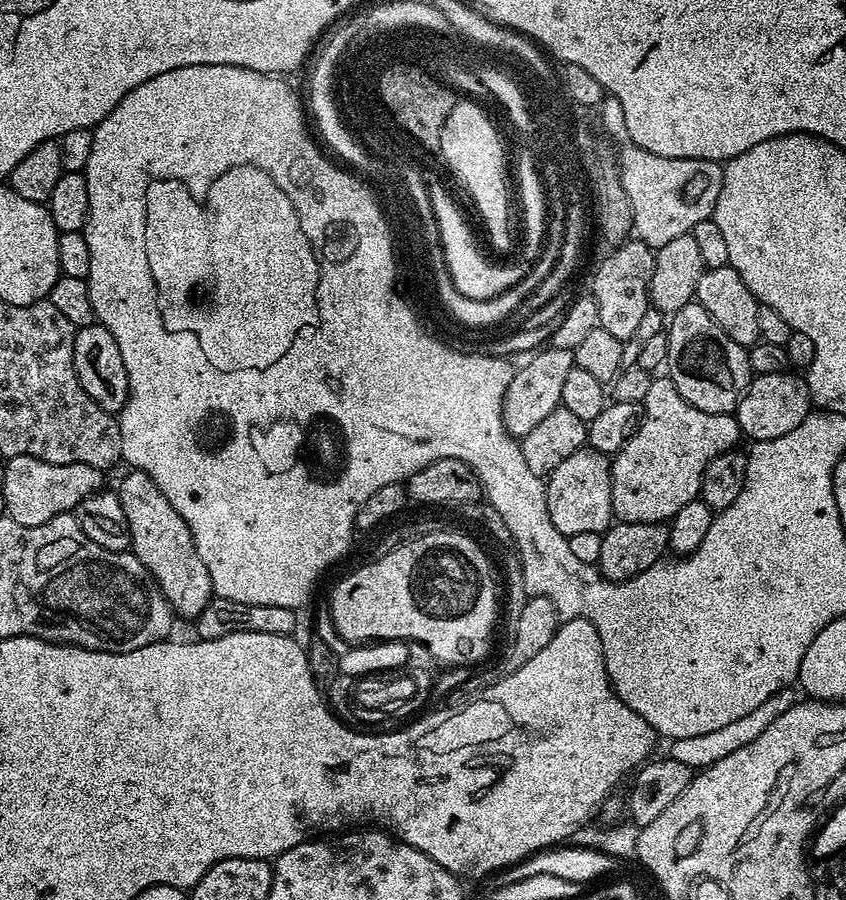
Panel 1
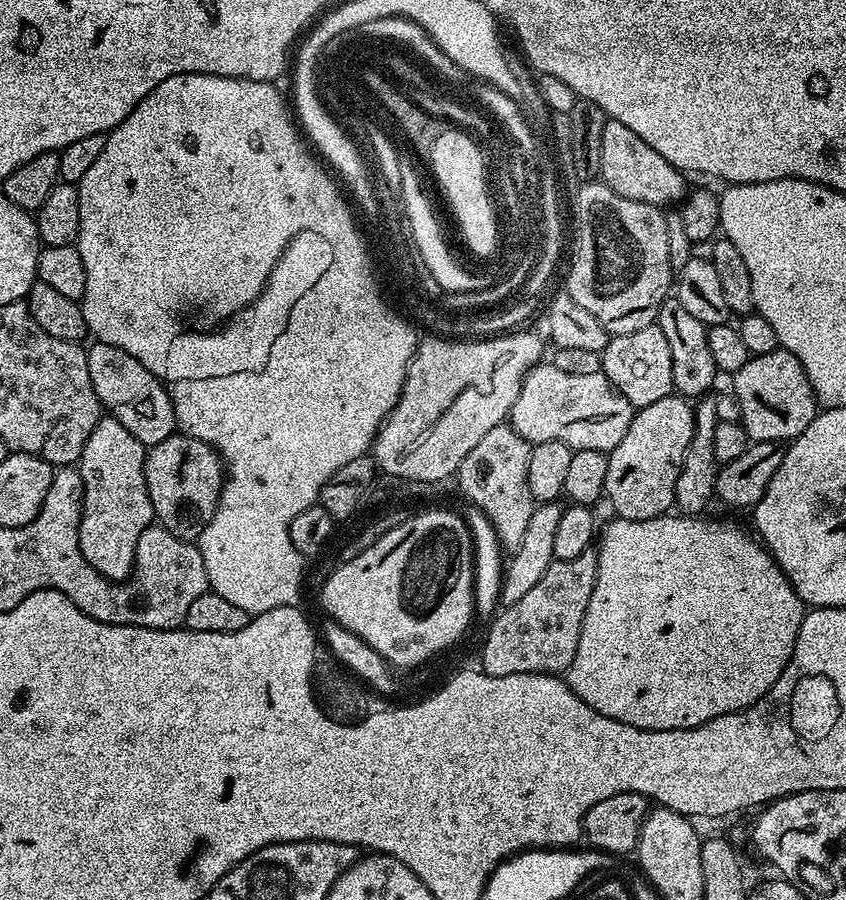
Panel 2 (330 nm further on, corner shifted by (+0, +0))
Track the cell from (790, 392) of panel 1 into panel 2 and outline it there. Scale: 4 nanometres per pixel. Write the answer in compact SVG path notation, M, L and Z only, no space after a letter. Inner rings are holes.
M777 346L770 354L752 356L742 370L731 373L732 392L740 407L739 423L748 431L749 441L791 442L810 426L818 411L816 395L802 370L802 362Z

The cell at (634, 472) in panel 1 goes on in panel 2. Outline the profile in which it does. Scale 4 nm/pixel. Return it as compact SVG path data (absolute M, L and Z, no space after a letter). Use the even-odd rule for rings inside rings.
M679 394L650 402L633 415L622 442L607 453L604 496L619 519L649 520L665 515L675 505L680 467L696 429L696 412L688 404Z

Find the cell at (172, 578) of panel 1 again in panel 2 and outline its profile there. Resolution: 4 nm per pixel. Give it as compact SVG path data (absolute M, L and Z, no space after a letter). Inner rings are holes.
M173 434L147 449L144 477L155 519L169 532L185 538L199 537L216 515L222 491L222 461L216 449L193 436Z

